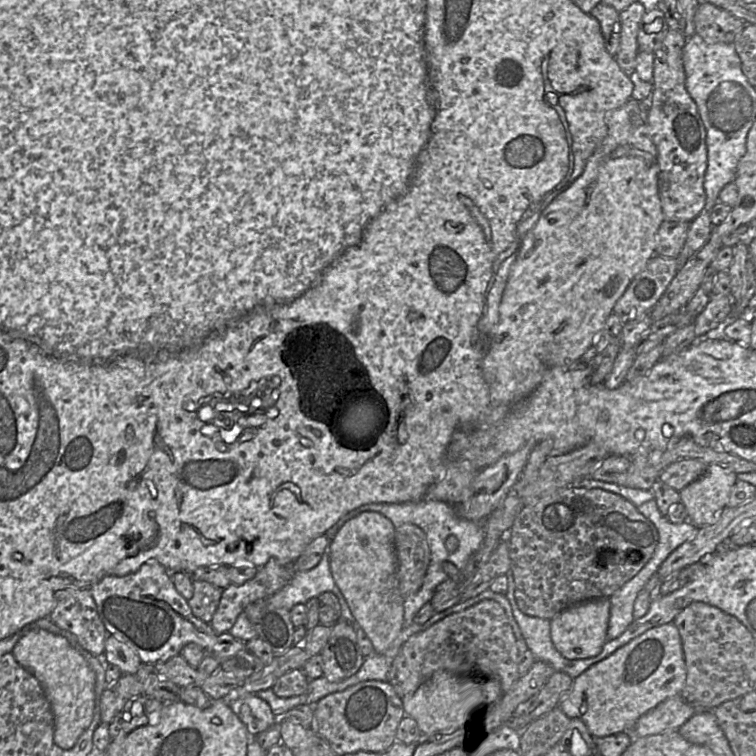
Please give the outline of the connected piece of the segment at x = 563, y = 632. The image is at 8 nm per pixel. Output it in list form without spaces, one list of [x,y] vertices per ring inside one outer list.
[[[609,598],[591,599],[564,609],[550,620],[550,636],[555,648],[567,659],[596,656],[607,641],[609,614]]]

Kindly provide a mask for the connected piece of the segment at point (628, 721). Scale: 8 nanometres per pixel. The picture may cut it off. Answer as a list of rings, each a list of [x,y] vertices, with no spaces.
[[[673,622],[665,623],[645,631],[581,673],[574,679],[571,689],[562,697],[557,707],[569,718],[580,719],[593,737],[631,733],[641,716],[665,699],[681,694],[686,674],[679,631]]]

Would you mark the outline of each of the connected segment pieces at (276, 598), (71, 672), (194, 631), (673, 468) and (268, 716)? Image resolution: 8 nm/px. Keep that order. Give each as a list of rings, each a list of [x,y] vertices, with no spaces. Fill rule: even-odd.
[[[325,553],[320,562],[312,569],[294,572],[286,586],[265,600],[275,607],[291,610],[293,606],[299,603],[305,604],[311,598],[318,598],[324,592],[332,592],[337,596],[341,607],[341,620],[348,622],[355,630],[358,623],[352,615],[343,593],[333,579],[328,553]]]
[[[45,629],[29,631],[17,641],[11,651],[16,661],[41,684],[54,716],[54,744],[64,750],[69,750],[75,745],[94,716],[96,676],[81,652],[86,653],[86,650],[72,633],[66,630],[54,633]]]
[[[158,562],[143,564],[137,571],[117,576],[106,576],[89,588],[99,616],[108,635],[113,635],[128,645],[144,664],[164,662],[180,654],[188,643],[198,644],[205,652],[217,658],[221,663],[241,650],[246,650],[245,642],[236,639],[229,632],[217,633],[209,623],[194,616],[188,601],[176,590],[171,572]]]
[[[681,459],[667,466],[659,474],[658,479],[677,491],[681,491],[685,486],[698,479],[707,467],[708,464],[700,459]]]
[[[255,695],[238,698],[229,702],[229,706],[246,726],[249,735],[252,736],[266,731],[277,721],[268,703]],[[243,705],[247,705],[250,708],[249,714],[243,714],[241,712]]]

